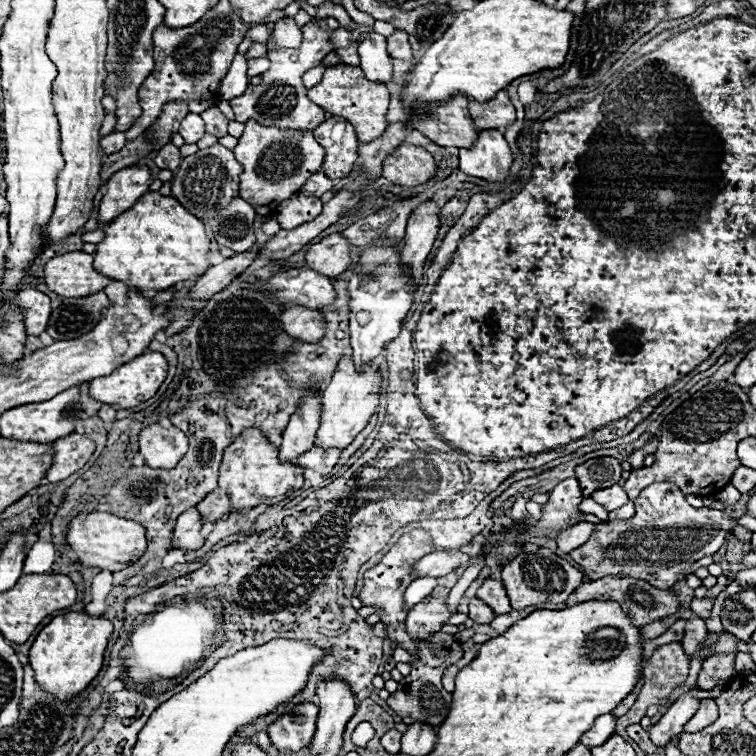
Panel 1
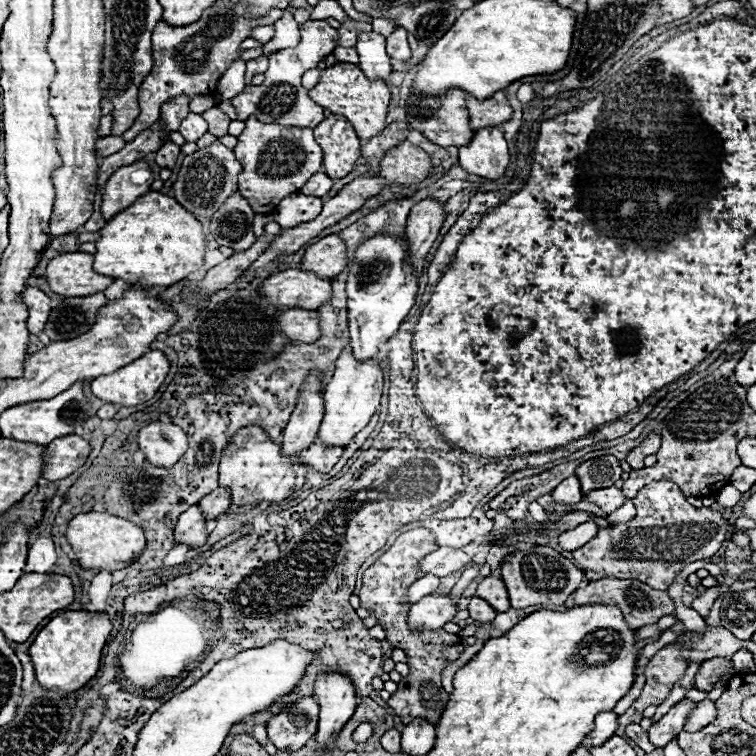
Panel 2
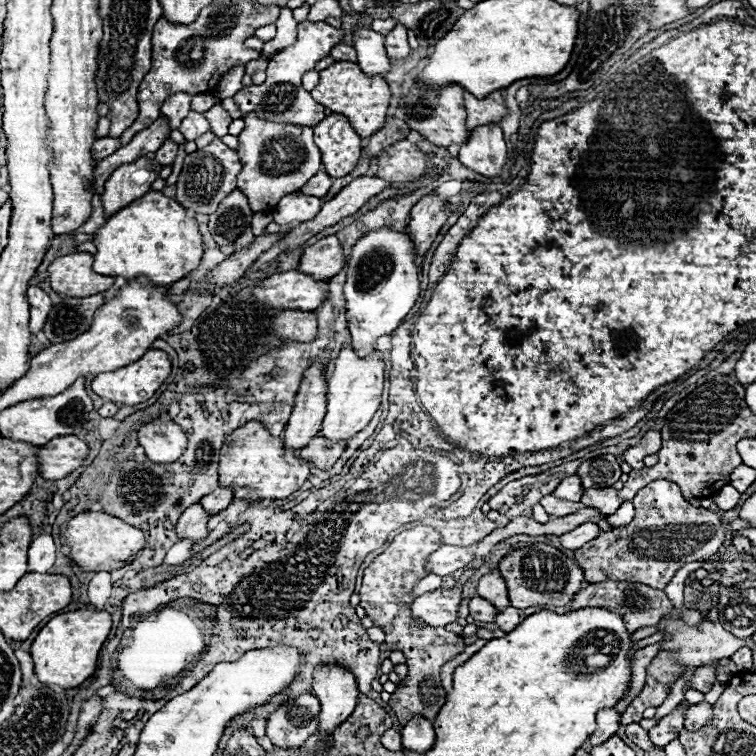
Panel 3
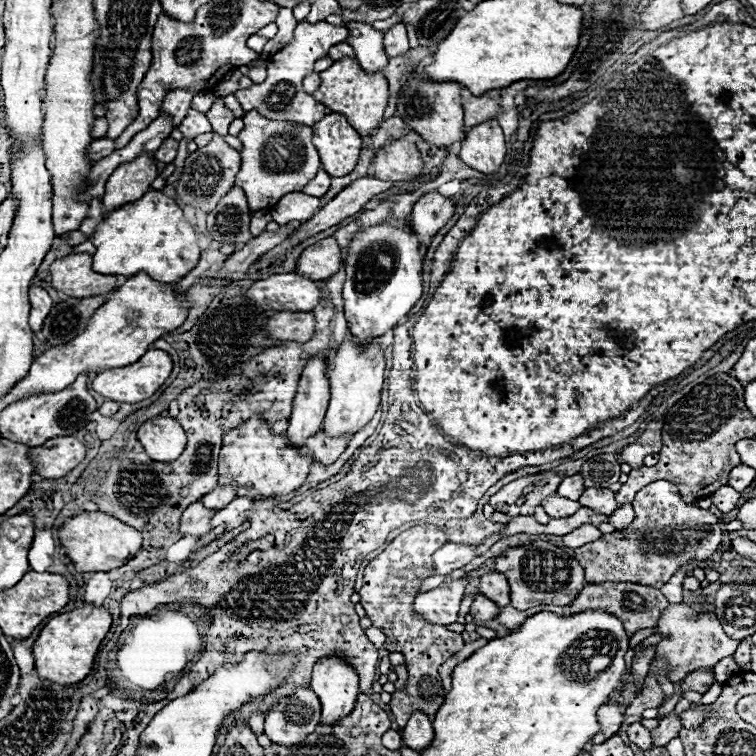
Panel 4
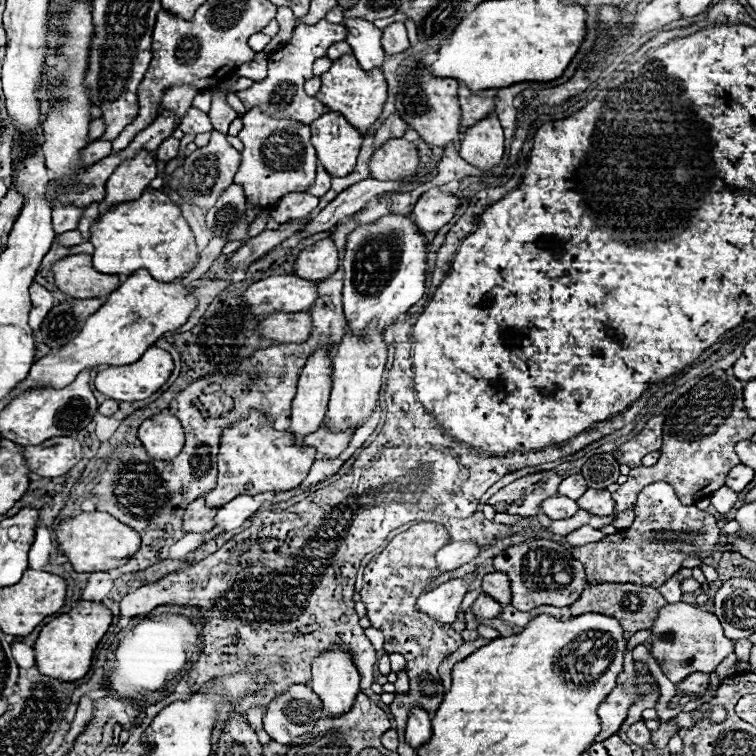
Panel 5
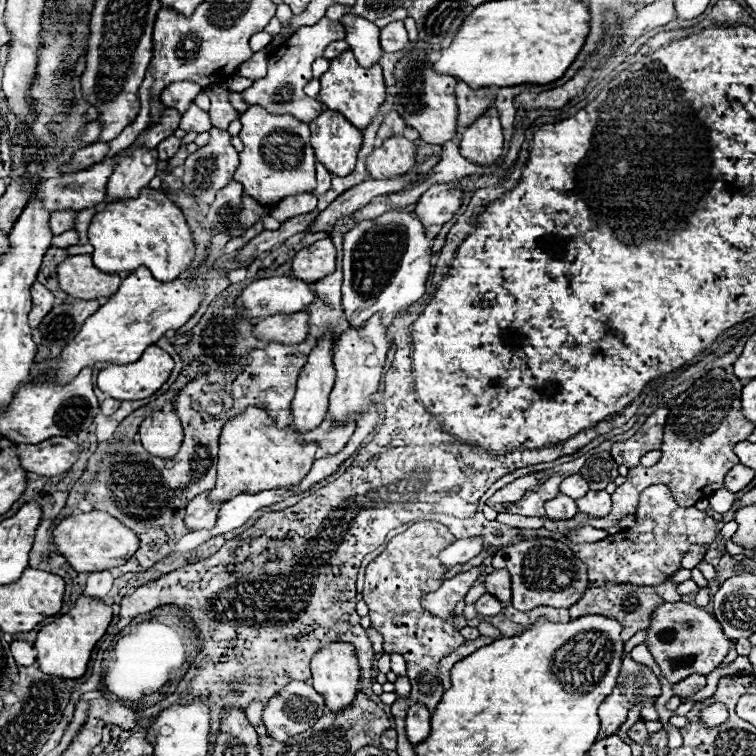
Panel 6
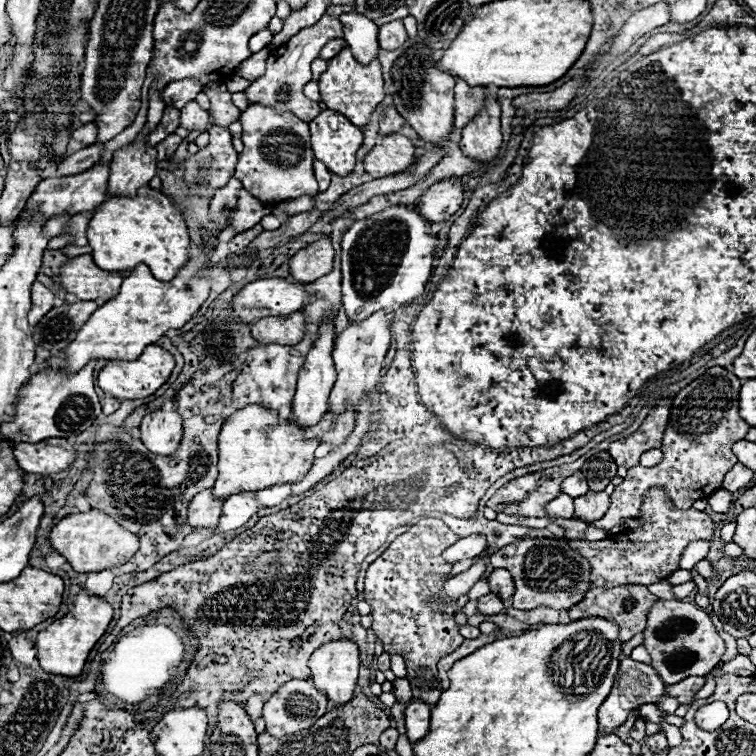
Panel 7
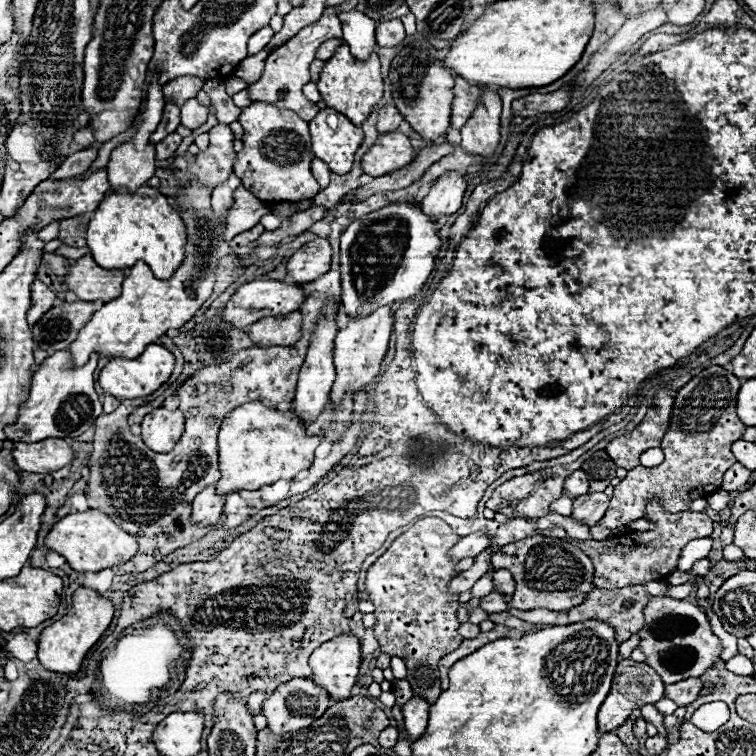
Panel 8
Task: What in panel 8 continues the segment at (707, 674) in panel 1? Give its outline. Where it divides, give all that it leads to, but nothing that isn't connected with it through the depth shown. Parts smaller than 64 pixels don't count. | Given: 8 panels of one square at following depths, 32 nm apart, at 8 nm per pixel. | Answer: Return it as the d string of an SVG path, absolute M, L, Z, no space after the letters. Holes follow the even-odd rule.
M688 678L676 684L666 686L666 698L672 698L678 706L688 706L698 698L698 692L702 690L700 678Z

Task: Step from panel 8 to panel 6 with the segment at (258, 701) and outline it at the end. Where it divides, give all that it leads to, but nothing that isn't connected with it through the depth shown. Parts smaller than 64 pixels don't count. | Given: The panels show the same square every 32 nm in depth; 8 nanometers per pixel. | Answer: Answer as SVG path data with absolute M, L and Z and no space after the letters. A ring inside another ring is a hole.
M252 702L252 704L250 704L250 708L246 710L246 718L250 720L250 724L252 724L254 728L260 724L260 718L262 718L262 710L264 710L264 706L262 706L260 702Z

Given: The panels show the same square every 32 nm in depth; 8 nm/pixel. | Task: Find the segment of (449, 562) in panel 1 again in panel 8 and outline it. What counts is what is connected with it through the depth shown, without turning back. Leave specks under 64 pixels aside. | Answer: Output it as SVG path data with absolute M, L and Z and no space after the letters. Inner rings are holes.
M474 532L464 536L456 546L448 552L448 558L452 560L462 560L462 558L476 558L482 550L486 550L490 544L488 536L484 532Z

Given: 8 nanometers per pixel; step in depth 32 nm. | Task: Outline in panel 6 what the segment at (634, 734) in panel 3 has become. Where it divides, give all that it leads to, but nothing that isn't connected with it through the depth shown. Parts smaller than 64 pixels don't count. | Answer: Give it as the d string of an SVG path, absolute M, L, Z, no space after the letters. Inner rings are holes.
M638 720L630 730L628 730L628 736L636 742L636 744L640 744L640 746L644 746L646 742L648 742L648 730L646 730L646 726L644 726L644 720Z

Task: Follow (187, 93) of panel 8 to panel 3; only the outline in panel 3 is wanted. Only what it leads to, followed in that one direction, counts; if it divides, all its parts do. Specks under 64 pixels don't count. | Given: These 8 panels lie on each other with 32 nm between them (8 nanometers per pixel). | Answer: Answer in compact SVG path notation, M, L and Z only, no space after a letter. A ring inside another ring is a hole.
M180 92L180 94L170 96L162 104L162 116L168 120L168 124L170 124L172 130L176 130L180 126L180 122L184 120L184 116L188 116L188 112L190 112L190 98L192 96Z

